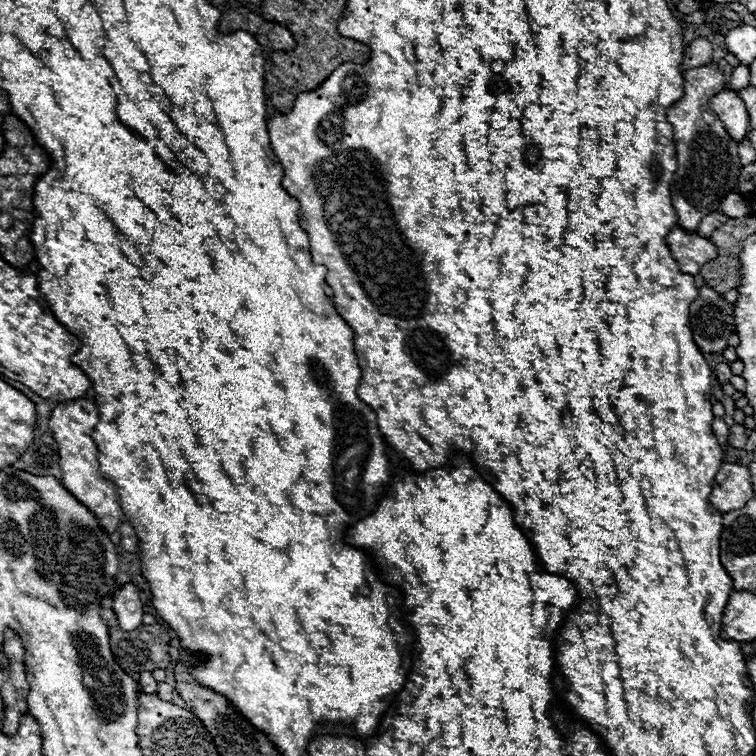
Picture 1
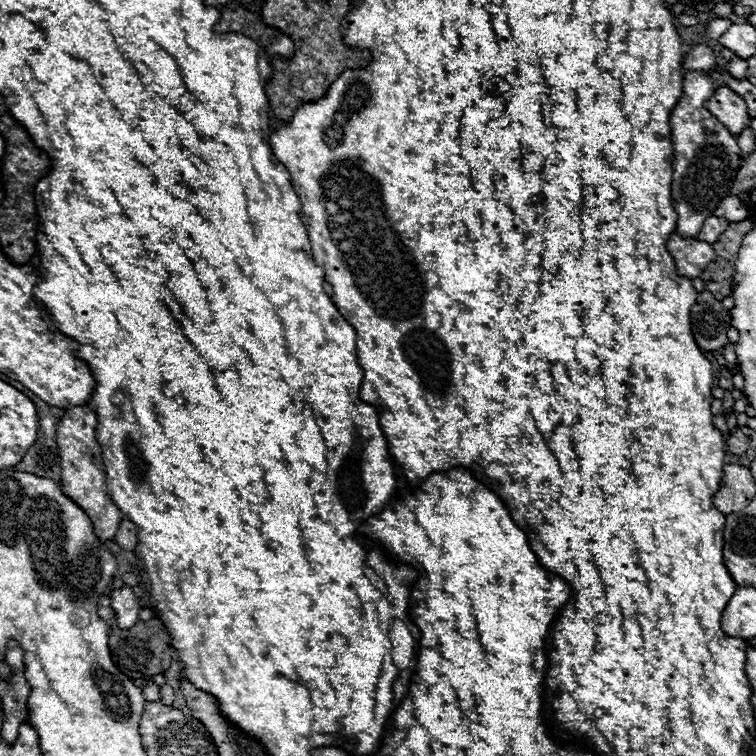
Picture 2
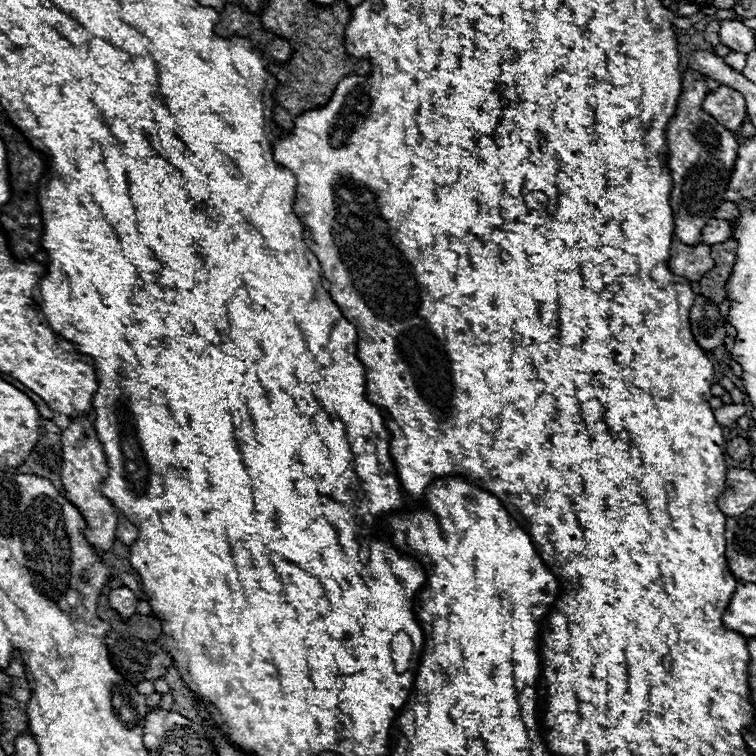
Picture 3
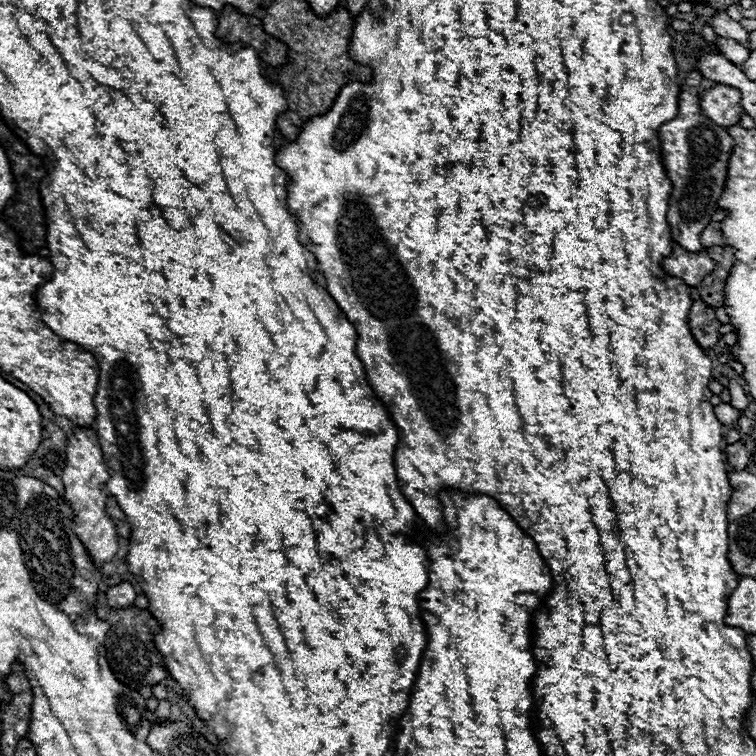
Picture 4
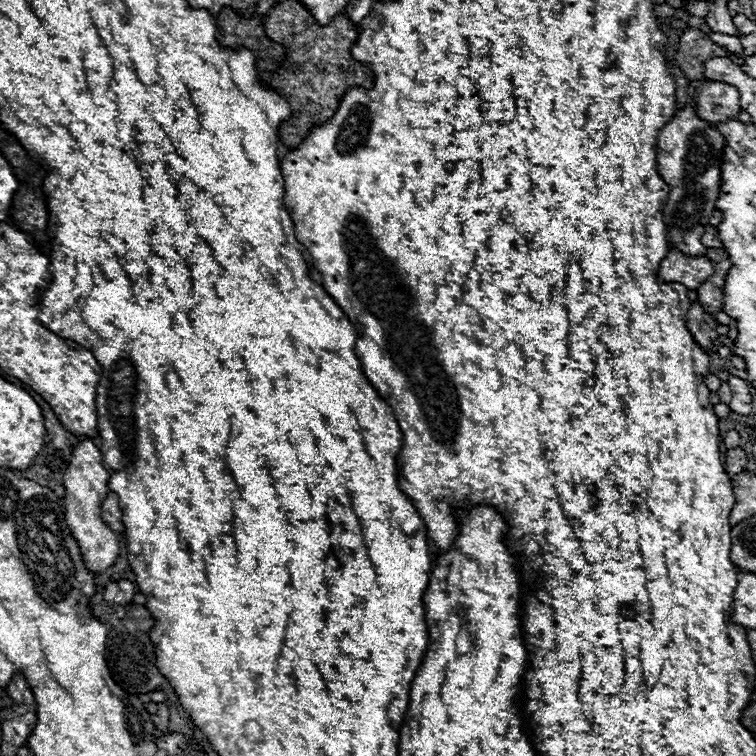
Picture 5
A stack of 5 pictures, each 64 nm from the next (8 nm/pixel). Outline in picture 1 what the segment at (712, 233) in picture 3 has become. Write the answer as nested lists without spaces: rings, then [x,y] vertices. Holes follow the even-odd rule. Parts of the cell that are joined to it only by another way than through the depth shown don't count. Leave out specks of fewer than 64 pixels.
[[[710,212],[708,216],[702,218],[702,222],[700,222],[700,226],[698,226],[698,234],[710,238],[710,234],[712,234],[720,224],[724,224],[724,222],[728,222],[728,216],[724,216],[722,212]]]

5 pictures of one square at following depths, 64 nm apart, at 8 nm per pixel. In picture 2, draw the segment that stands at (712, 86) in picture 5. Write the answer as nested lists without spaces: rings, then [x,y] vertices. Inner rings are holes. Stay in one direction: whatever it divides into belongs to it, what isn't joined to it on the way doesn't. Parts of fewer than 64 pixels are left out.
[[[726,86],[718,88],[716,96],[708,100],[708,110],[732,132],[732,136],[740,136],[740,132],[748,128],[750,118],[744,100]]]

